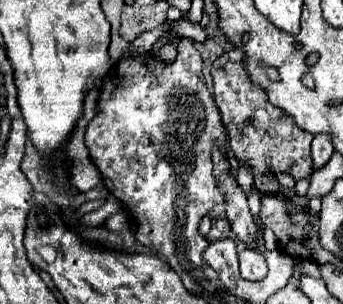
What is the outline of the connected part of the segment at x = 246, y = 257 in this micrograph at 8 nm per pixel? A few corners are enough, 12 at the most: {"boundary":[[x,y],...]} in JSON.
{"boundary":[[250,248],[238,254],[240,276],[260,282],[268,274],[262,254]]}

